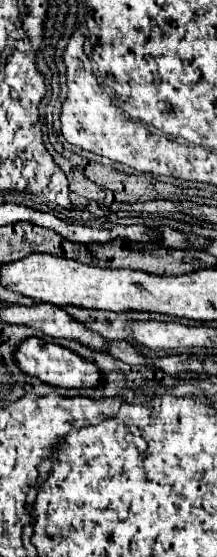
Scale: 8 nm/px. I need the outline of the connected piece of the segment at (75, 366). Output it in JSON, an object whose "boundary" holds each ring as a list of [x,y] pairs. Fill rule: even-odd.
{"boundary":[[[30,337],[18,347],[16,363],[30,377],[36,377],[48,385],[62,387],[62,389],[90,389],[90,387],[98,387],[104,381],[102,371],[94,363],[88,363],[86,359],[82,359],[80,355],[76,355],[74,351],[62,345],[46,343],[40,337]]]}

